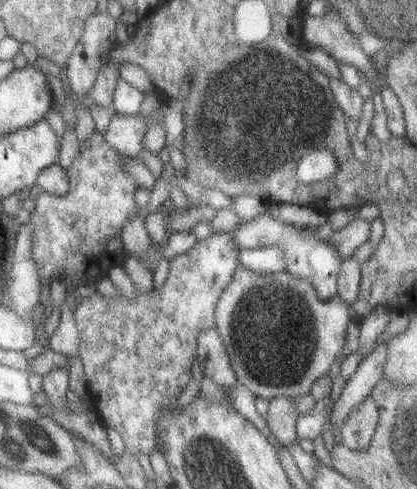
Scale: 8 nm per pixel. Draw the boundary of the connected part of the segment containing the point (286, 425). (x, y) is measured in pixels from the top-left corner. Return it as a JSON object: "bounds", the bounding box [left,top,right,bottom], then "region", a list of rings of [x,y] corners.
{"bounds":[264,395,297,447],"region":[[[276,395],[268,399],[264,421],[270,434],[280,445],[285,447],[296,441],[294,424],[297,416],[296,407],[289,397]]]}

